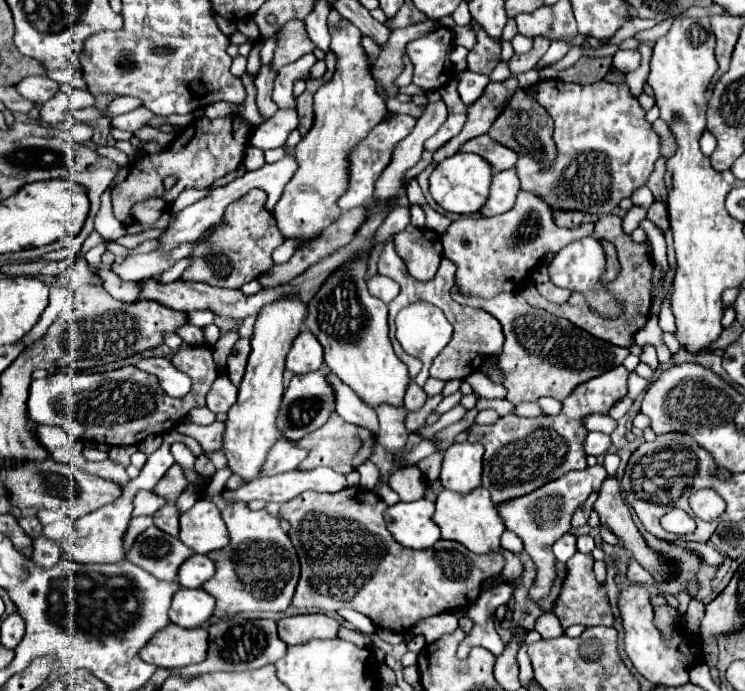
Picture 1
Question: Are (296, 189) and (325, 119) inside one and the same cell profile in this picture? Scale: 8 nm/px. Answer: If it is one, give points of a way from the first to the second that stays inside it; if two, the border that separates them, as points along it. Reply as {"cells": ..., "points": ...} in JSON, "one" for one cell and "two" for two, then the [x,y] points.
{"cells":"one","points":[[324,156]]}

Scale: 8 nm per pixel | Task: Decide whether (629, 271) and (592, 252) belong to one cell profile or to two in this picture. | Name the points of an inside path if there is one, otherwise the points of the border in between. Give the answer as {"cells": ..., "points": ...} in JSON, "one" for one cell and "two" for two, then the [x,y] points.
{"cells":"two","points":[[593,236],[596,239],[598,239],[598,241],[601,241]]}

